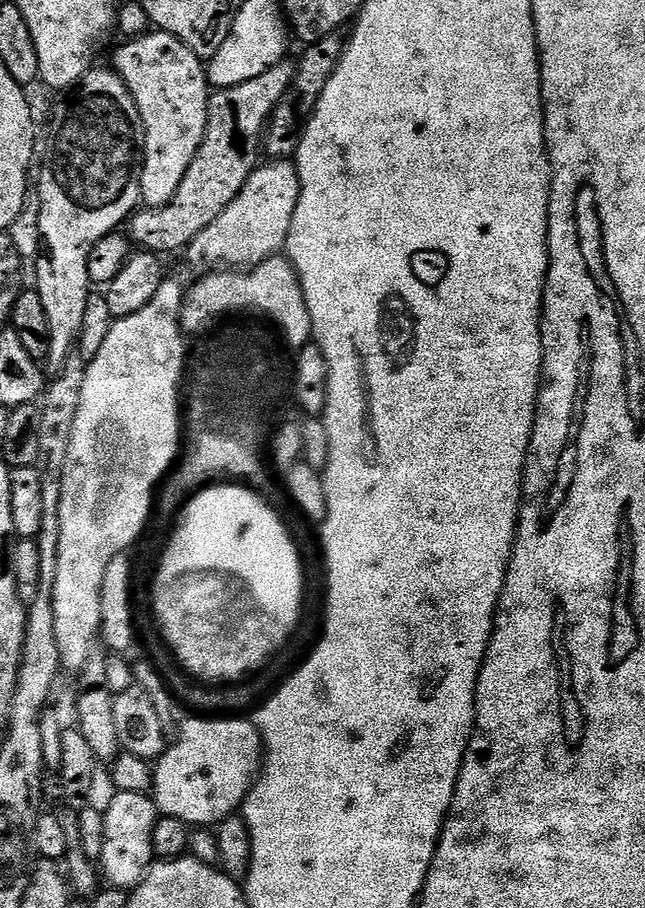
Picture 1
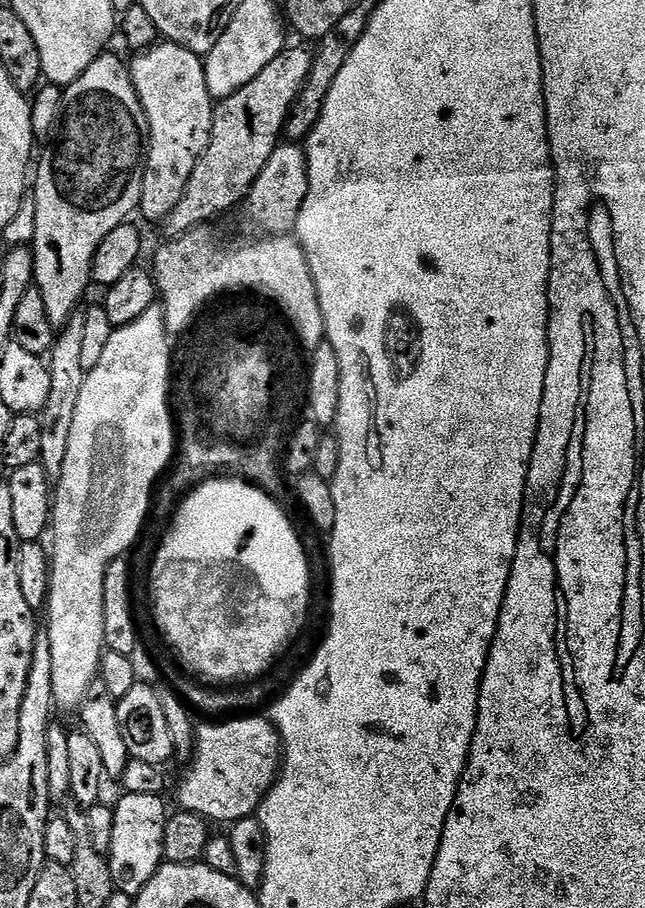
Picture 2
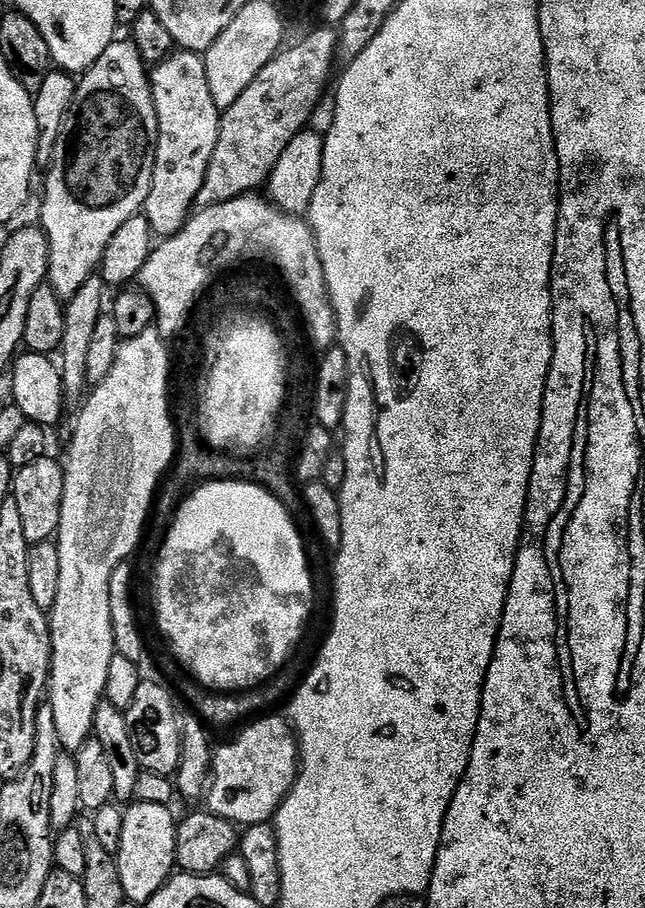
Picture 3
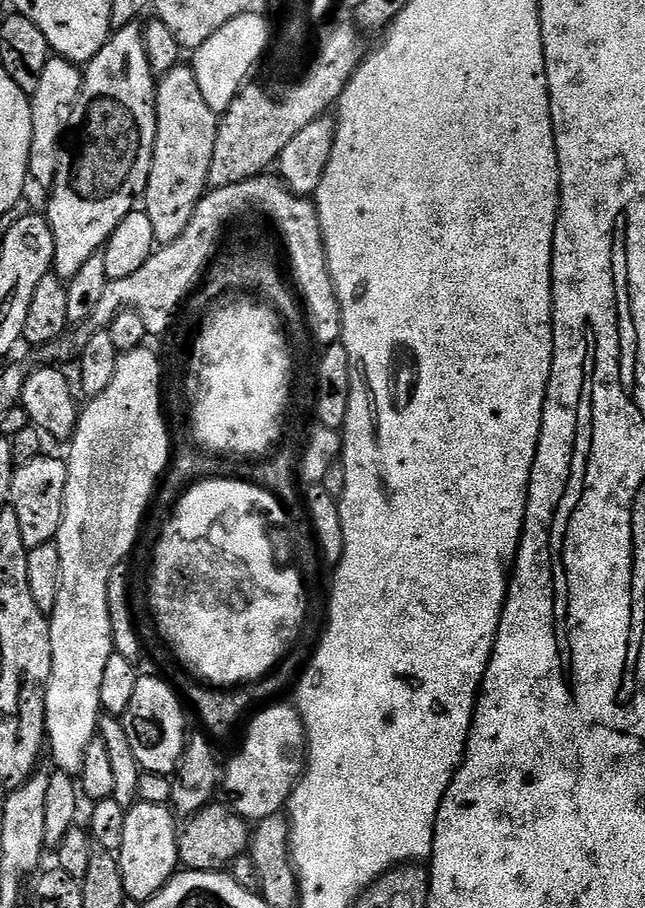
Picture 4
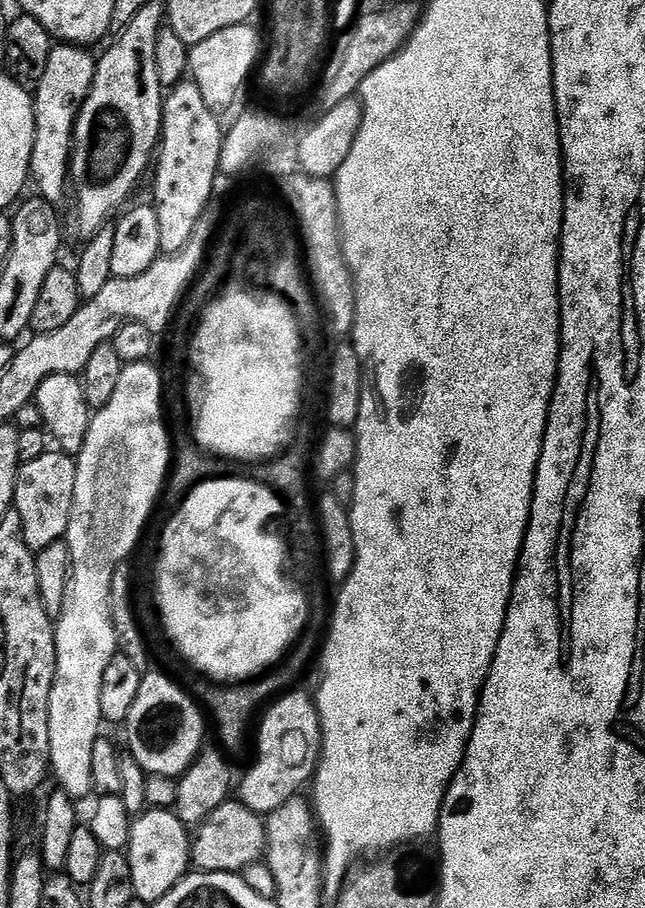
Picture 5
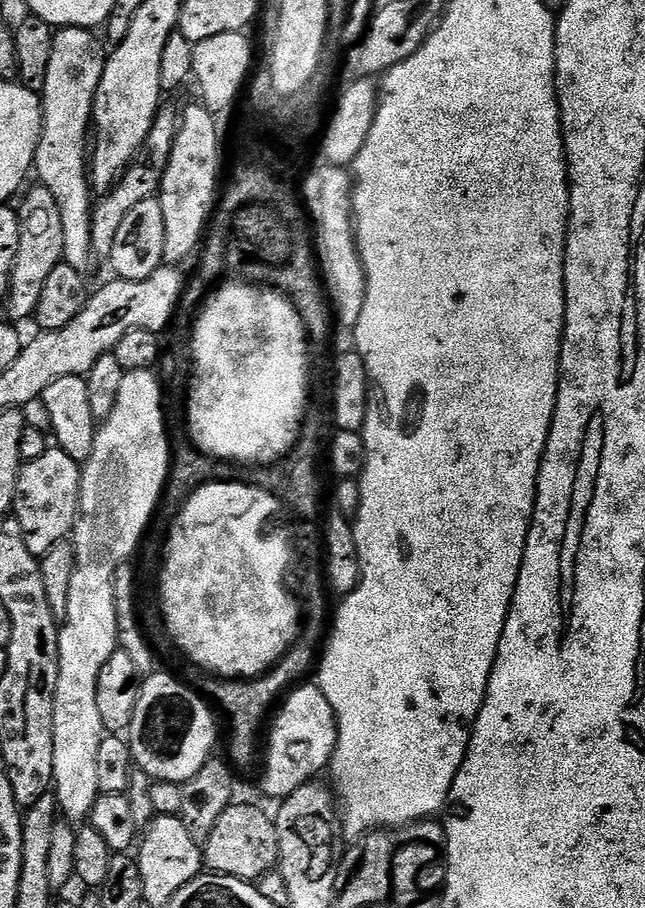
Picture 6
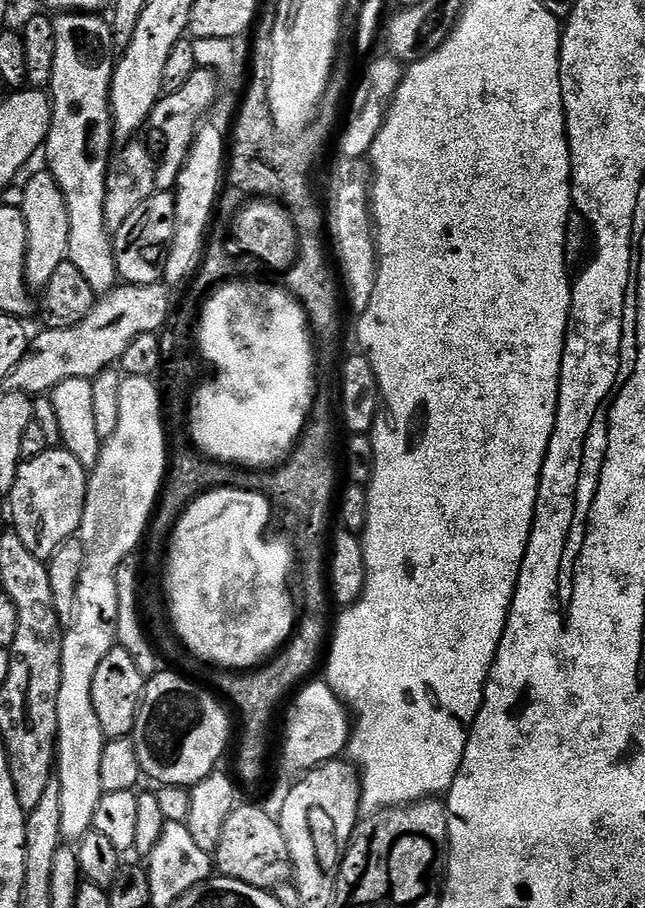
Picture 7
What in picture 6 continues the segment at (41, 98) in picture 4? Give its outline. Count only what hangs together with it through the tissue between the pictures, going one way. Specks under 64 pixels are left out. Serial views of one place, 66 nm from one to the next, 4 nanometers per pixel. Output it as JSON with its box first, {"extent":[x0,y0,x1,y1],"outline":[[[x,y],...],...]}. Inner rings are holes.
{"extent":[34,28,109,270],"outline":[[[61,28],[53,35],[50,66],[46,70],[46,82],[42,93],[44,106],[44,129],[38,142],[34,176],[58,202],[58,210],[62,214],[62,232],[64,234],[63,263],[81,270],[94,260],[92,255],[92,215],[94,213],[94,189],[90,183],[90,129],[93,127],[92,107],[109,53],[104,52],[105,41],[96,37],[91,28]]]}

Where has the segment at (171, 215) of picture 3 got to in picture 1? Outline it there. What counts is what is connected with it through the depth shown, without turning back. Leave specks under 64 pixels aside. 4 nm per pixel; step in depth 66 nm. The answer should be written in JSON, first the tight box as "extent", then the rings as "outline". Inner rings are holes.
{"extent":[110,30,210,208],"outline":[[[152,30],[124,42],[110,64],[124,79],[138,106],[142,129],[141,201],[149,208],[163,208],[178,190],[206,134],[210,85],[205,61],[177,36]]]}

